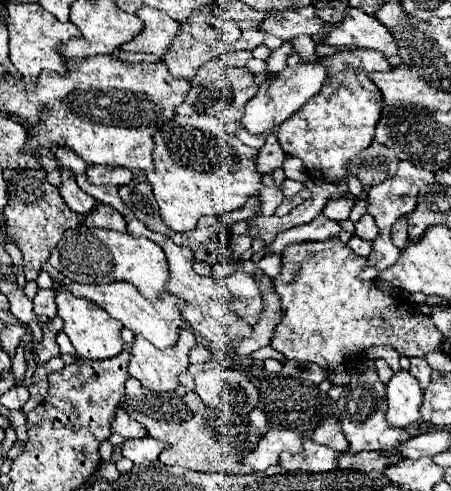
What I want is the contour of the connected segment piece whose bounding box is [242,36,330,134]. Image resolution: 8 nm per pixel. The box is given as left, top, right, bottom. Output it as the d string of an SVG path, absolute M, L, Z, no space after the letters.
M296 36L294 40L290 40L294 50L300 54L300 64L292 66L292 68L286 68L278 74L270 74L262 84L260 84L260 90L254 98L250 98L246 102L246 108L244 108L244 118L242 118L242 124L244 128L250 132L250 134L262 134L274 126L280 126L284 120L288 120L300 106L304 106L314 94L320 92L322 84L326 82L326 78L330 76L328 74L328 68L322 64L322 56L318 56L316 52L316 42L310 38L310 36Z

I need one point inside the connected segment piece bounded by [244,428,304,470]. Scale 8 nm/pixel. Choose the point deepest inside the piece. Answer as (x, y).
(274, 442)

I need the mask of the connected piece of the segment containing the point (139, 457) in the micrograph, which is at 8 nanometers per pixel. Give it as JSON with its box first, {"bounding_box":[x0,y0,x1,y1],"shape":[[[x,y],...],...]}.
{"bounding_box":[122,436,166,464],"shape":[[[144,436],[144,438],[138,438],[138,440],[128,440],[122,446],[122,456],[132,460],[134,464],[156,462],[162,448],[166,448],[166,444],[162,444],[160,440],[154,440],[150,436]]]}

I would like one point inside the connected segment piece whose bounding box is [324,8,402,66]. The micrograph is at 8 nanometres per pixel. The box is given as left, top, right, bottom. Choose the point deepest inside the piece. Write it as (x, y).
(357, 28)

